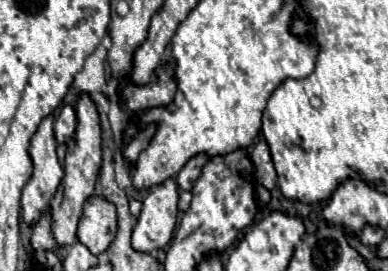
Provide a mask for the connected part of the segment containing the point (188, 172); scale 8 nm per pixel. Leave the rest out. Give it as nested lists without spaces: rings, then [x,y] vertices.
[[[198,153],[198,155],[194,155],[194,157],[182,167],[182,171],[178,173],[178,177],[176,177],[178,187],[184,189],[184,191],[190,191],[192,185],[196,183],[196,179],[198,179],[200,173],[202,173],[202,167],[204,167],[210,159],[212,159],[212,157],[206,155],[206,153]]]

